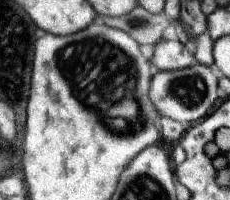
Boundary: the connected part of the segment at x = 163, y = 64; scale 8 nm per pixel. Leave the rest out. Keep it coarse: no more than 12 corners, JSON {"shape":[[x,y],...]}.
{"shape":[[174,40],[153,46],[157,70],[189,67],[194,53]]}

